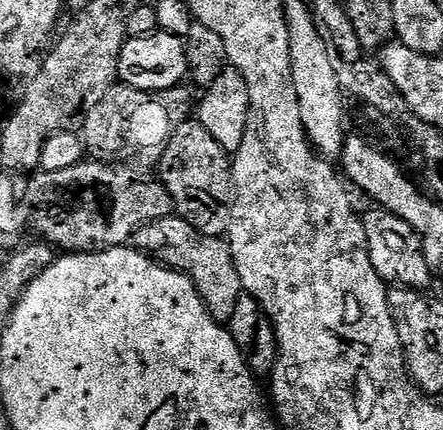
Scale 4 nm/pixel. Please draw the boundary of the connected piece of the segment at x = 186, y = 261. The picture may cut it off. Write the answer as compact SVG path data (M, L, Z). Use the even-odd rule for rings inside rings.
M171 215L139 227L134 232L132 245L138 252L154 258L167 269L191 277L210 314L217 321L230 322L232 311L236 311L236 302L243 297L244 290L240 283L240 271L236 271L236 263L232 259L232 251L223 238L204 235L183 217Z

